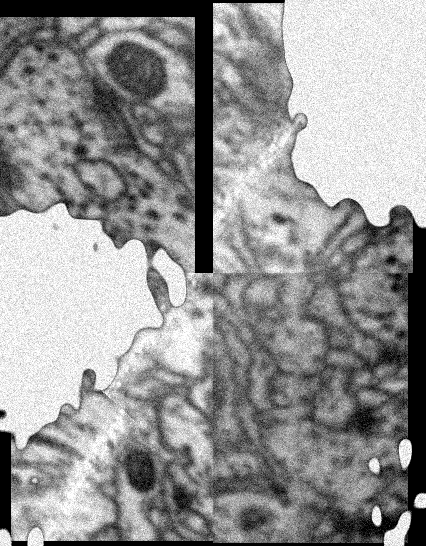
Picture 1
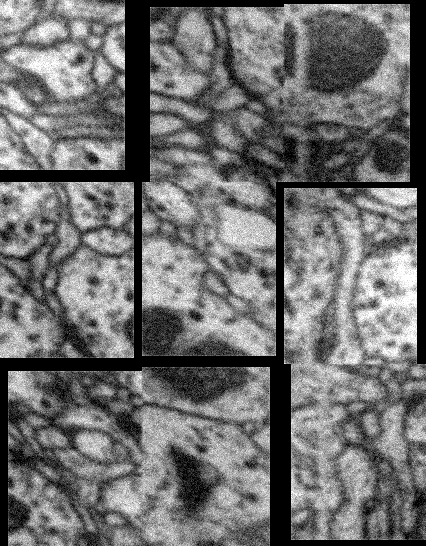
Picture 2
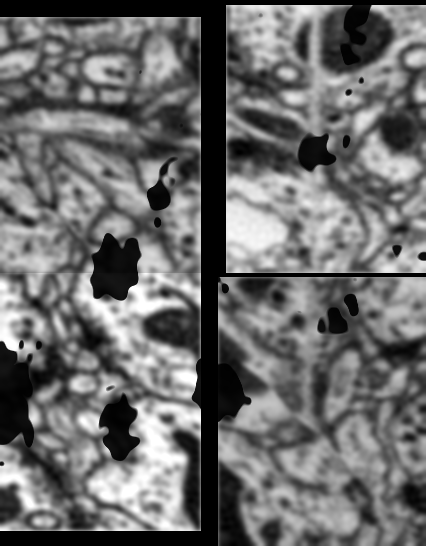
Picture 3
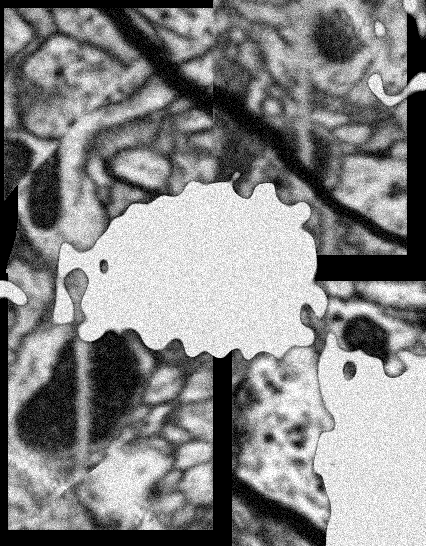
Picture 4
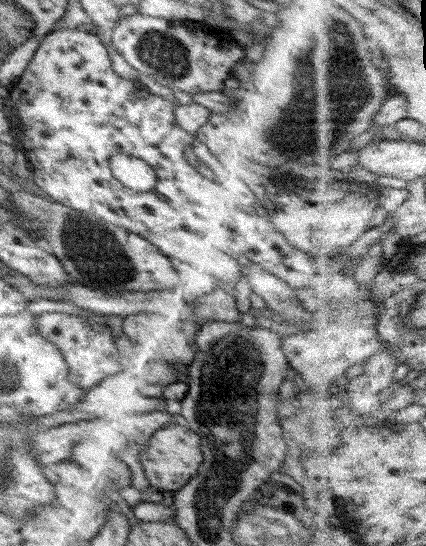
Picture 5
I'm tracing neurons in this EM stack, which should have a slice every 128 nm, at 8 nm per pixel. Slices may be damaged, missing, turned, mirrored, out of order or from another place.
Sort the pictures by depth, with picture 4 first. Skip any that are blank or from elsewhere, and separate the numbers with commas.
4, 5, 1, 2, 3

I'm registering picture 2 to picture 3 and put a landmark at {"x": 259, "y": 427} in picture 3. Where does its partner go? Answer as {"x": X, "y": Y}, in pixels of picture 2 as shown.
{"x": 226, "y": 413}

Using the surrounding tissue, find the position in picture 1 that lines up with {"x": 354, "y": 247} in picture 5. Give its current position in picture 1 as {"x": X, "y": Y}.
{"x": 332, "y": 242}

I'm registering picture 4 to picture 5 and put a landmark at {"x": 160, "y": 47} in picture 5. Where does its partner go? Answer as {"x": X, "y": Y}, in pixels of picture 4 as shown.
{"x": 364, "y": 337}

